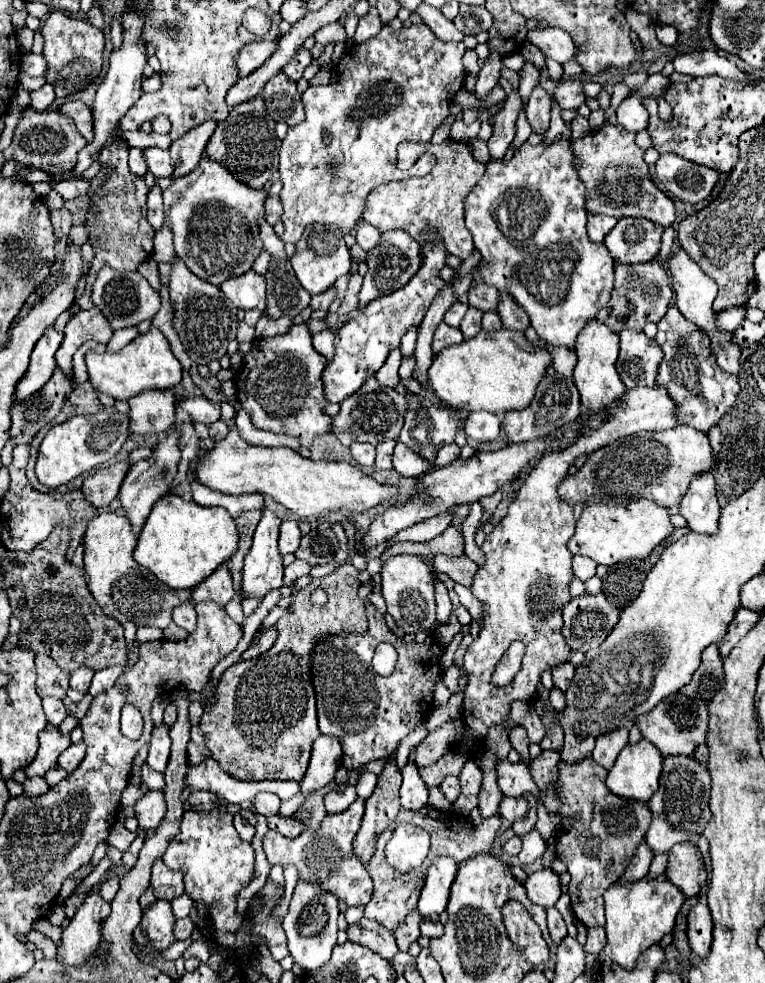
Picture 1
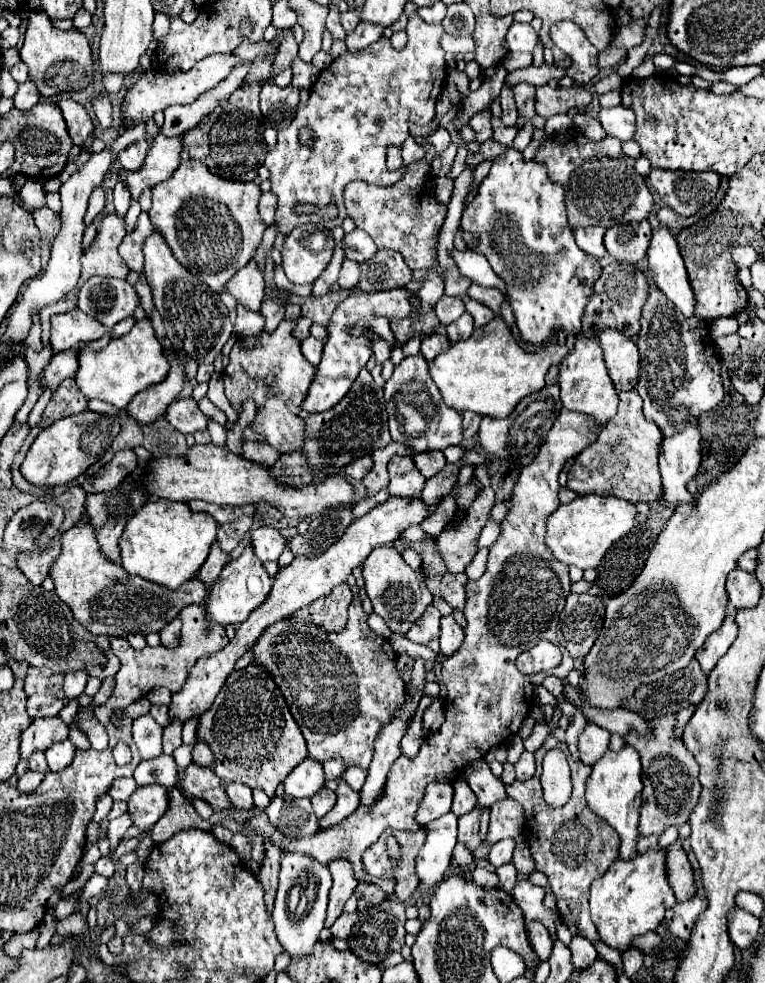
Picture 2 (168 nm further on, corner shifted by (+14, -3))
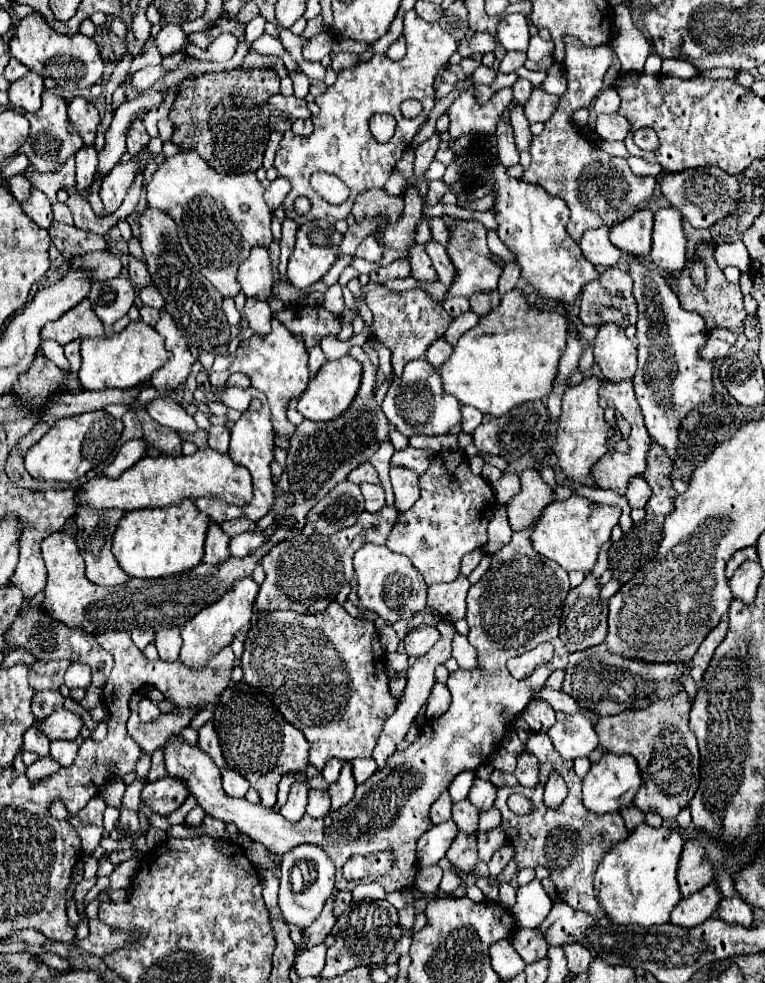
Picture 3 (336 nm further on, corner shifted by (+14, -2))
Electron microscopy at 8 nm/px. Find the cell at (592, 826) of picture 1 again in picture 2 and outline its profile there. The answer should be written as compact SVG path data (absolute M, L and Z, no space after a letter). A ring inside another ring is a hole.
M552 737L546 739L546 743L534 753L536 761L536 773L528 781L514 781L506 787L508 797L522 803L526 813L526 829L524 839L532 851L532 857L536 859L536 871L542 871L548 875L550 889L558 901L558 913L562 919L572 921L578 927L578 933L586 939L596 939L596 927L590 919L588 909L588 889L590 883L606 873L610 863L618 859L618 835L614 829L598 819L598 815L592 815L590 807L586 807L584 791L586 791L586 779L592 771L590 765L582 765L580 759L574 759L568 751L566 743L560 744L560 749L566 753L566 759L572 769L572 797L562 807L550 807L544 801L540 777L542 774L542 757L552 749Z

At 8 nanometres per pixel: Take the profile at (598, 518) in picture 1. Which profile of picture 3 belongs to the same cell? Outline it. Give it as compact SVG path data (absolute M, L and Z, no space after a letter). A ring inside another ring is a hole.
M572 494L568 500L554 500L542 510L542 516L532 530L532 548L548 560L558 562L566 572L590 572L602 544L610 540L610 532L618 524L618 518L618 506L592 504L588 498L578 494Z

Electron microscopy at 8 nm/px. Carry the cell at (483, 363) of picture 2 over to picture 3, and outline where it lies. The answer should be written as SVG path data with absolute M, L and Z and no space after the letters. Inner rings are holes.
M512 290L502 296L498 308L490 310L490 314L482 316L478 326L468 330L456 344L450 360L442 364L438 370L444 380L444 390L452 394L460 404L474 406L482 414L490 416L504 416L514 406L528 402L528 400L542 400L554 388L554 378L558 370L558 360L564 354L568 336L568 320L558 314L554 308L538 310L536 306L528 304L522 290Z

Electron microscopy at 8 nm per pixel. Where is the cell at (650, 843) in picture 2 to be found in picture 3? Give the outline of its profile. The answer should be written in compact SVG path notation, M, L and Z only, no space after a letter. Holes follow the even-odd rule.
M626 806L626 810L620 810L620 814L624 818L624 826L628 832L632 832L632 828L644 822L644 812L640 812L636 806Z

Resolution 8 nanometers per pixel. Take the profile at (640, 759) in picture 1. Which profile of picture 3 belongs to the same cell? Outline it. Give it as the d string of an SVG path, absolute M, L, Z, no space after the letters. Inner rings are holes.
M606 754L598 762L594 762L588 774L582 780L582 802L590 812L618 812L620 808L632 804L636 792L640 788L640 772L638 764L632 756L614 756Z

